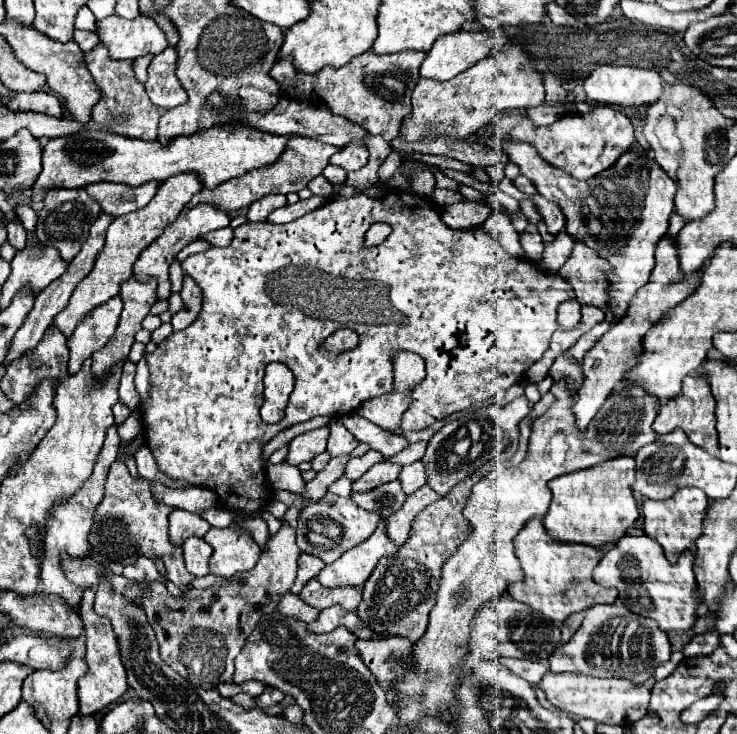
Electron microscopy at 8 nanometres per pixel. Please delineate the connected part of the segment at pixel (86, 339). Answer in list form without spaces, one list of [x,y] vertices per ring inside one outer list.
[[[111,297],[107,303],[89,311],[81,323],[77,323],[73,335],[67,339],[69,345],[69,375],[81,369],[81,363],[99,351],[115,333],[121,313],[121,299]]]

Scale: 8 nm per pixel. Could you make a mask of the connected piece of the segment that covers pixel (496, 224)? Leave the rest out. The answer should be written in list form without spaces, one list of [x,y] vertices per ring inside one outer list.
[[[493,213],[483,225],[481,225],[497,243],[509,253],[509,255],[521,255],[521,243],[519,243],[519,233],[515,231],[513,223],[509,221],[507,215]]]

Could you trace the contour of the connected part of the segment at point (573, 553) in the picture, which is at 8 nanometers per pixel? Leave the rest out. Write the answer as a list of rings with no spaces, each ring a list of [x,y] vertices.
[[[529,519],[519,531],[515,551],[525,571],[525,579],[509,585],[509,595],[557,623],[565,621],[575,611],[583,611],[601,601],[615,603],[619,597],[617,589],[605,589],[593,581],[593,569],[601,561],[597,547],[585,543],[559,543],[547,535],[545,525],[539,519]]]

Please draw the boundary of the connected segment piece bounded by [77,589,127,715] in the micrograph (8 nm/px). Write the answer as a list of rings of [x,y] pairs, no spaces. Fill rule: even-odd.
[[[85,589],[83,591],[83,599],[81,599],[81,619],[85,623],[85,633],[87,633],[87,653],[85,653],[85,661],[89,671],[79,679],[79,713],[83,715],[93,715],[101,709],[105,709],[109,703],[117,701],[125,691],[127,691],[127,675],[125,675],[125,667],[121,663],[121,655],[119,655],[119,641],[117,635],[109,623],[109,619],[97,615],[93,611],[93,601],[95,601],[95,591],[93,589]]]

